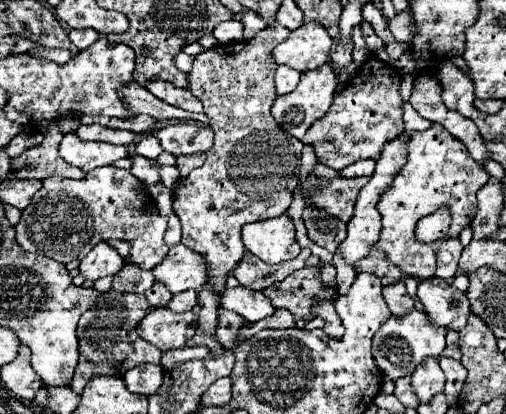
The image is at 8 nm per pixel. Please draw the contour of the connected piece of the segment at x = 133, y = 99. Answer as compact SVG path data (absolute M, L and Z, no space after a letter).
M129 82L129 88L125 88L125 92L121 92L121 96L125 96L125 102L133 108L135 114L147 114L153 116L157 120L195 120L201 124L209 124L209 118L205 114L193 114L181 108L175 108L171 104L161 102L159 98L155 98L147 88L141 88L137 82Z

